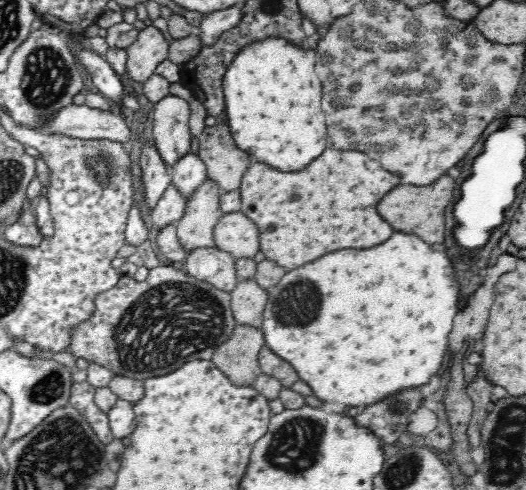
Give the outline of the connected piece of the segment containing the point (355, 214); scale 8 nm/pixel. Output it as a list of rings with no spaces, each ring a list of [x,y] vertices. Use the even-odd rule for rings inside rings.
[[[325,149],[317,161],[299,173],[283,173],[269,168],[265,163],[252,161],[243,173],[239,187],[242,202],[240,213],[255,223],[259,233],[259,251],[265,259],[283,267],[286,272],[295,271],[301,265],[337,249],[369,249],[381,241],[387,241],[393,235],[393,229],[379,217],[377,203],[387,189],[393,189],[395,185],[399,185],[397,175],[385,171],[379,161],[355,151]]]

